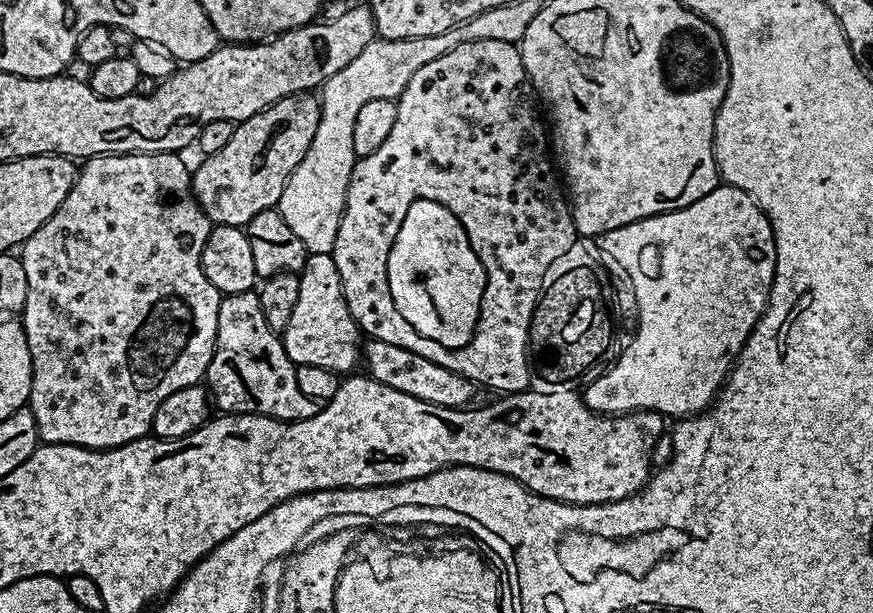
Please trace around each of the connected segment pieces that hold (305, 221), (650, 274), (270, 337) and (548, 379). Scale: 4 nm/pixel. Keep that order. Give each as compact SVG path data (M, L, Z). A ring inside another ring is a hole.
M505 2L502 6L494 6L485 12L479 12L476 16L459 24L457 28L446 30L437 36L427 36L426 38L402 38L401 40L381 40L379 38L370 42L370 46L364 47L362 54L354 58L354 62L349 62L343 70L338 70L334 78L325 82L318 92L320 101L320 117L318 118L318 128L314 130L314 142L310 142L310 150L294 166L286 186L282 190L282 198L278 205L278 211L282 218L286 218L286 226L294 230L296 237L302 241L305 253L326 254L331 252L340 219L344 213L344 203L348 193L348 183L352 177L352 167L356 165L358 159L354 150L354 126L358 122L358 110L366 106L366 102L374 102L374 98L386 98L397 101L410 78L426 66L426 62L434 62L442 54L454 50L454 46L465 44L468 40L493 40L494 42L510 42L516 44L524 36L524 25L526 23L526 12L520 4Z
M721 183L714 190L710 190L706 198L698 198L698 202L690 202L690 206L673 212L663 212L650 218L642 218L638 222L630 222L630 226L618 226L618 230L610 230L606 235L599 237L598 248L608 248L608 252L612 252L612 256L617 256L620 264L624 264L624 268L632 272L632 280L636 280L636 292L640 292L642 319L638 330L631 333L629 340L632 341L625 346L624 353L616 360L616 365L609 372L602 373L597 380L590 381L588 389L583 389L582 395L586 406L605 414L658 412L665 418L683 418L705 411L724 387L724 381L732 371L736 357L750 338L754 326L764 312L764 307L768 305L768 295L776 273L776 236L772 232L766 214L758 206L758 202L754 202L754 198L746 194L746 190L738 190L732 184Z
M259 291L227 294L218 306L218 334L216 335L216 352L208 367L206 377L207 391L210 400L220 407L224 414L254 412L257 416L273 416L275 420L305 420L318 411L317 401L306 398L302 390L298 390L296 365L286 354L284 341L270 326L266 326L266 318L262 318L262 302Z
M572 266L562 274L555 276L545 285L541 296L536 302L535 312L531 318L529 332L529 347L537 377L540 377L548 386L562 386L570 380L582 375L590 366L600 358L601 350L610 346L614 329L605 319L599 301L599 279L597 273L588 266Z

